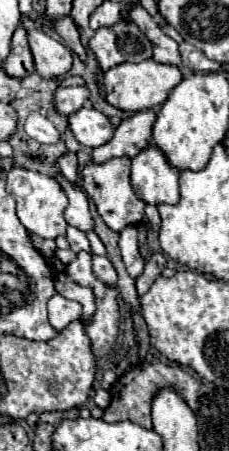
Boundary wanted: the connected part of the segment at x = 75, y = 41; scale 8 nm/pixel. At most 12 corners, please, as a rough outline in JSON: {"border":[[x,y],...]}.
{"border":[[71,18],[53,24],[63,42],[81,58],[87,60],[79,40],[77,26],[69,26]]}

